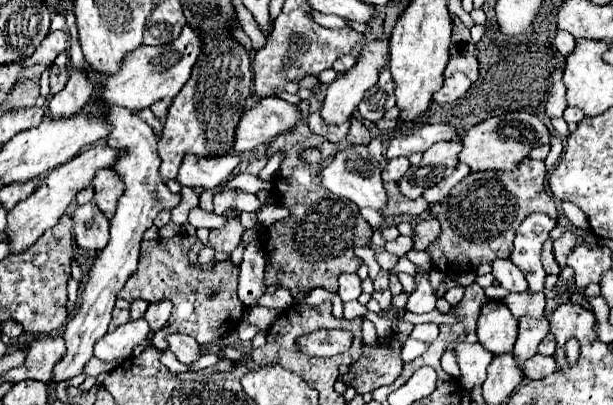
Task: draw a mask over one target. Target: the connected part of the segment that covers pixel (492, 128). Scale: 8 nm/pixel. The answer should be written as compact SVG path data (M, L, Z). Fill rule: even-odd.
M506 112L500 116L492 116L476 126L472 126L464 136L462 136L462 152L460 152L460 162L466 162L472 170L514 170L528 152L540 144L548 144L550 132L542 124L542 120L536 114L530 112Z

